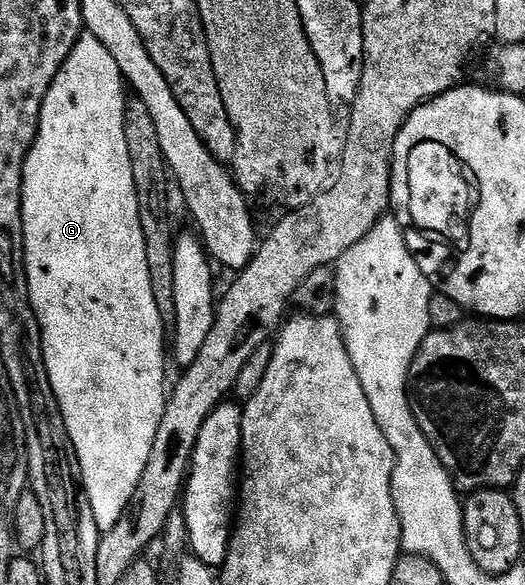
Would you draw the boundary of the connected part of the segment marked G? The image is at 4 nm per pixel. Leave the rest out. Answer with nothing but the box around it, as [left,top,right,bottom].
[22,33,168,532]

